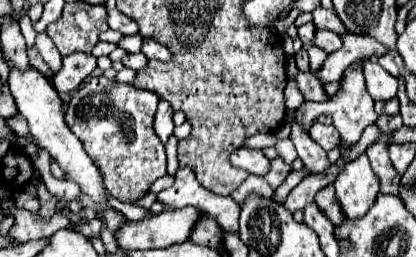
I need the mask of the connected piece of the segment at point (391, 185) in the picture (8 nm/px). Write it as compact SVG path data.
M379 138L379 142L375 142L373 146L367 148L367 156L371 160L371 168L379 178L381 184L381 194L393 194L399 196L399 174L395 172L389 154L387 154L387 146L389 140L387 138Z

